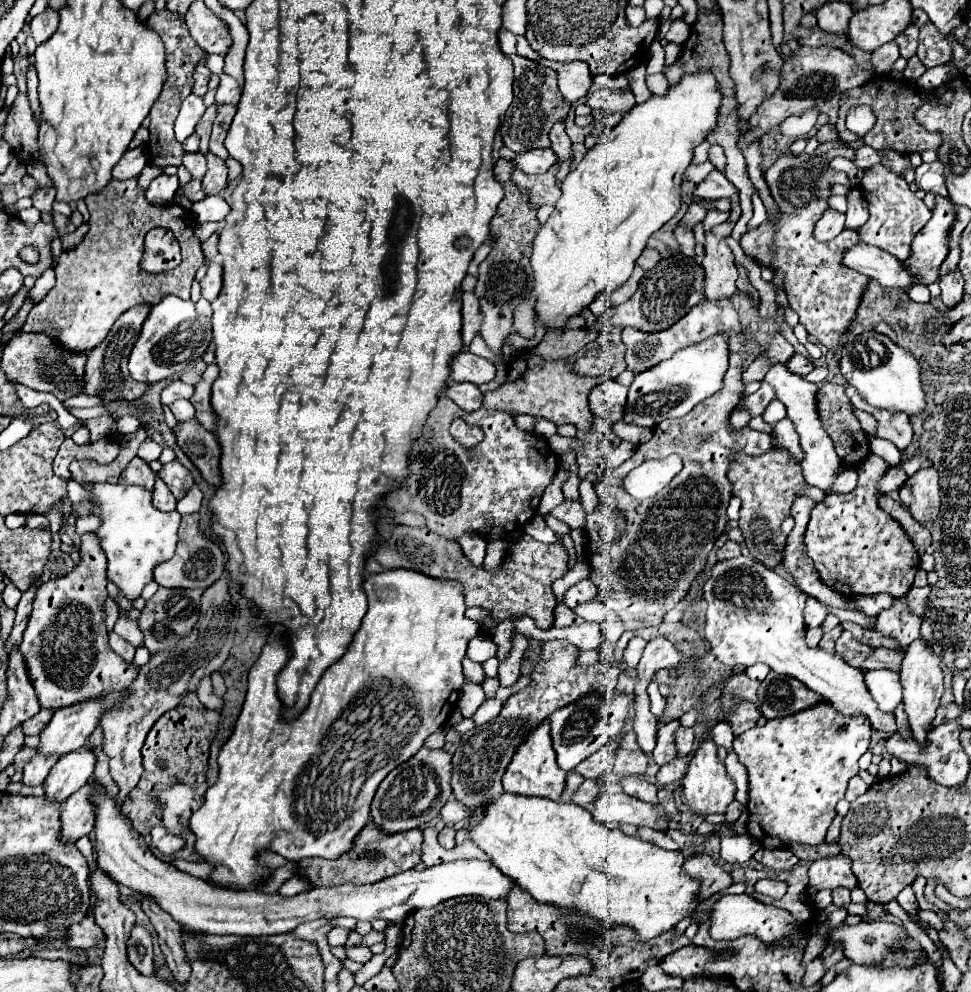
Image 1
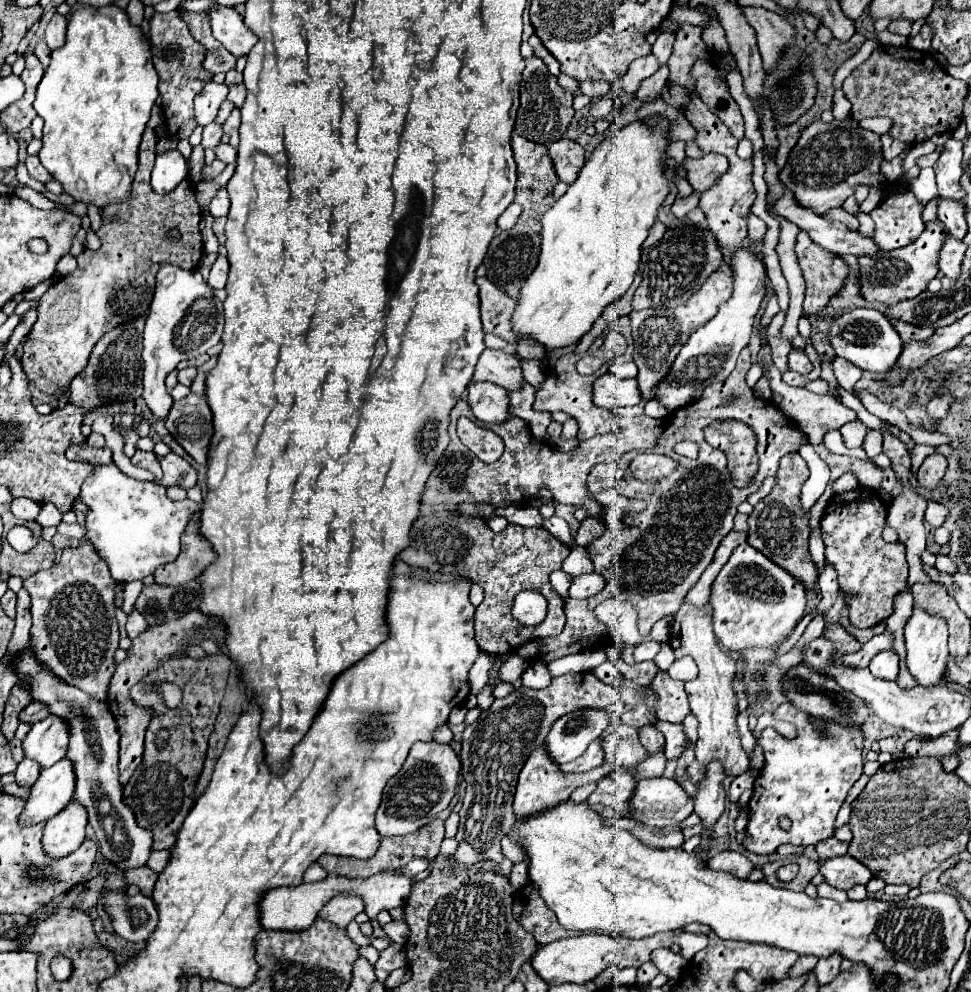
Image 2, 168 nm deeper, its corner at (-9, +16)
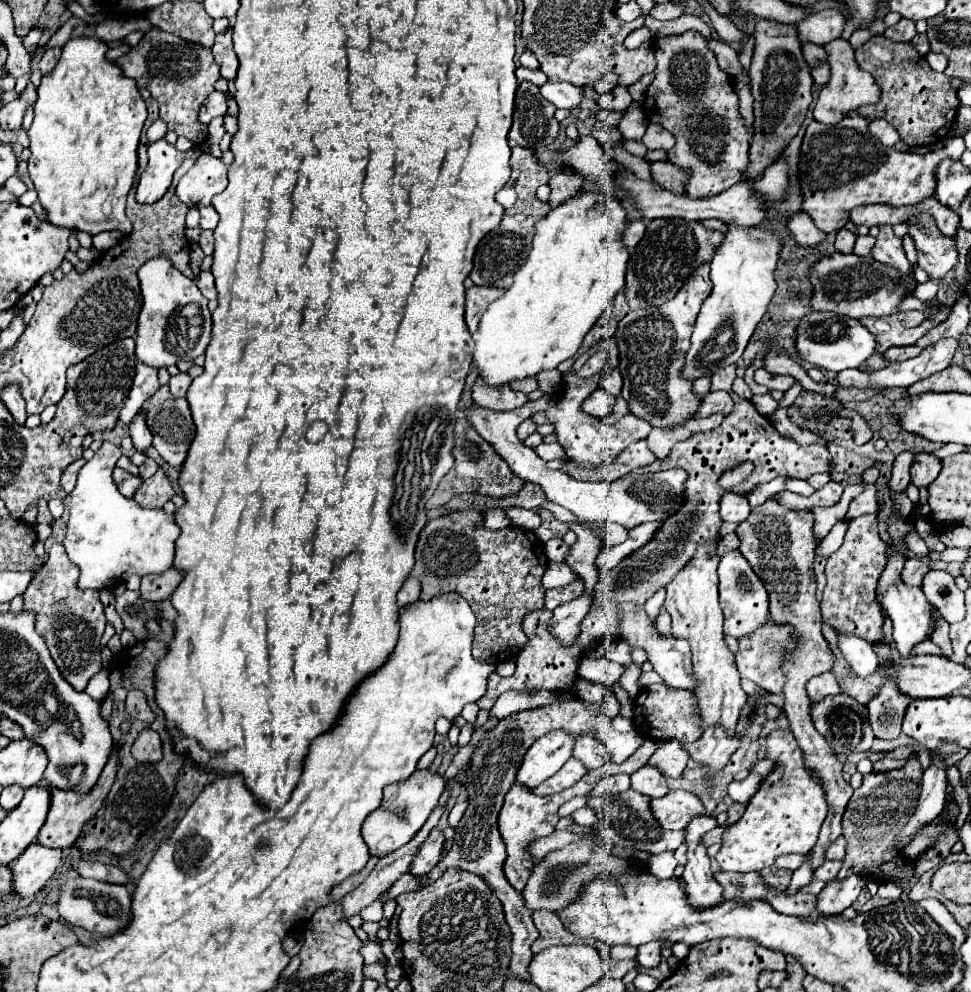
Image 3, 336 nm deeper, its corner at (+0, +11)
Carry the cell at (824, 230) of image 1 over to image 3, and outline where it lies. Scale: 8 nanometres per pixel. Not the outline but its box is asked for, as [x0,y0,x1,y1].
[835,227,855,253]

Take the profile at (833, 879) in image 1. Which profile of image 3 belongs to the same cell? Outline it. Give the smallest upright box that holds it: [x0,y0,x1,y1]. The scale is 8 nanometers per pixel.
[817,875,867,913]

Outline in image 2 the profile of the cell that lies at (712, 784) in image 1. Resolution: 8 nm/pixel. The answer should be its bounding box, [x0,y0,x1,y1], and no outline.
[670,602,750,776]

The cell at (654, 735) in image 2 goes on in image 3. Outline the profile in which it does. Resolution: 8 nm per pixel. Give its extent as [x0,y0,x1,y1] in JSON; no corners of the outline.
[631,763,669,797]

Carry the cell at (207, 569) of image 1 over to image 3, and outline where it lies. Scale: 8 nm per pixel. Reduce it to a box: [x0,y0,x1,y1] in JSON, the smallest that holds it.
[139,565,183,601]

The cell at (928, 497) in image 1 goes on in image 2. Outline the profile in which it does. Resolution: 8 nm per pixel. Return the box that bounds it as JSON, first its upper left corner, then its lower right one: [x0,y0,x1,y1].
[918,454,946,490]

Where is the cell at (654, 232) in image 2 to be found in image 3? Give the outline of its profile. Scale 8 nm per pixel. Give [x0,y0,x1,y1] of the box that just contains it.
[625,221,647,251]

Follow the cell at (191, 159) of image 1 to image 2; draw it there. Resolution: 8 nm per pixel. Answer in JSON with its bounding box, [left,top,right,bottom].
[188,146,204,182]

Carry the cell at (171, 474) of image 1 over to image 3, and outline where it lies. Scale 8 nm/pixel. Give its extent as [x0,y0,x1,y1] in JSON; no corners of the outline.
[135,469,175,507]

